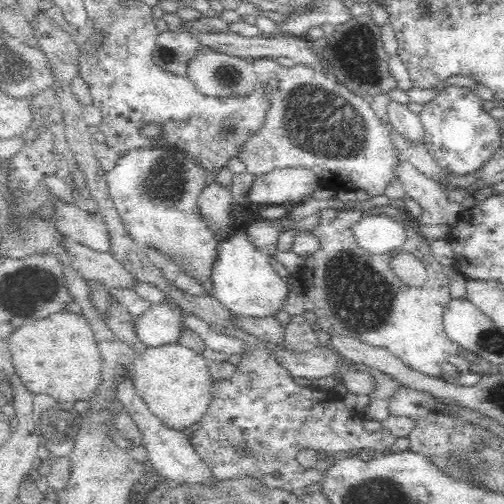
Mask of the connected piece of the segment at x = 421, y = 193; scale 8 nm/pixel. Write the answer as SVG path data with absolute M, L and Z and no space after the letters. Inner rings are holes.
M403 162L397 168L397 178L403 182L405 196L412 198L422 208L418 220L424 224L444 225L454 228L463 217L460 203L450 200L448 194L436 185L436 181L427 179L412 164Z

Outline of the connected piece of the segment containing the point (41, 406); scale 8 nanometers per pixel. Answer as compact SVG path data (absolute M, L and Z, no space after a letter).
M38 392L33 396L32 420L40 445L45 446L53 456L69 456L79 433L79 423L82 422L82 414L74 409L73 403L54 400L46 392Z

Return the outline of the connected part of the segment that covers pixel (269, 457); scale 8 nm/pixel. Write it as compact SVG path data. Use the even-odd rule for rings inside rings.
M260 343L253 355L246 355L240 360L235 374L223 381L213 381L212 402L209 411L200 422L200 428L194 432L191 444L199 454L201 461L207 466L212 478L234 478L238 474L249 474L259 478L272 488L282 488L296 493L309 484L320 482L319 472L305 471L298 462L297 456L303 450L314 453L325 452L330 459L334 454L375 454L374 457L388 454L396 444L398 436L391 430L382 428L376 432L368 432L363 428L363 417L360 413L348 409L339 395L333 395L330 401L328 391L319 388L303 387L294 382L294 378L281 368L274 359L264 353L268 344ZM242 446L253 448L255 457L236 455Z

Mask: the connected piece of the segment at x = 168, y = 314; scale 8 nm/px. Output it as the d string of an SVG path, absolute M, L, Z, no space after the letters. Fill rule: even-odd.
M169 297L165 303L151 304L135 321L138 336L150 347L180 343L185 326L186 313L179 304Z

